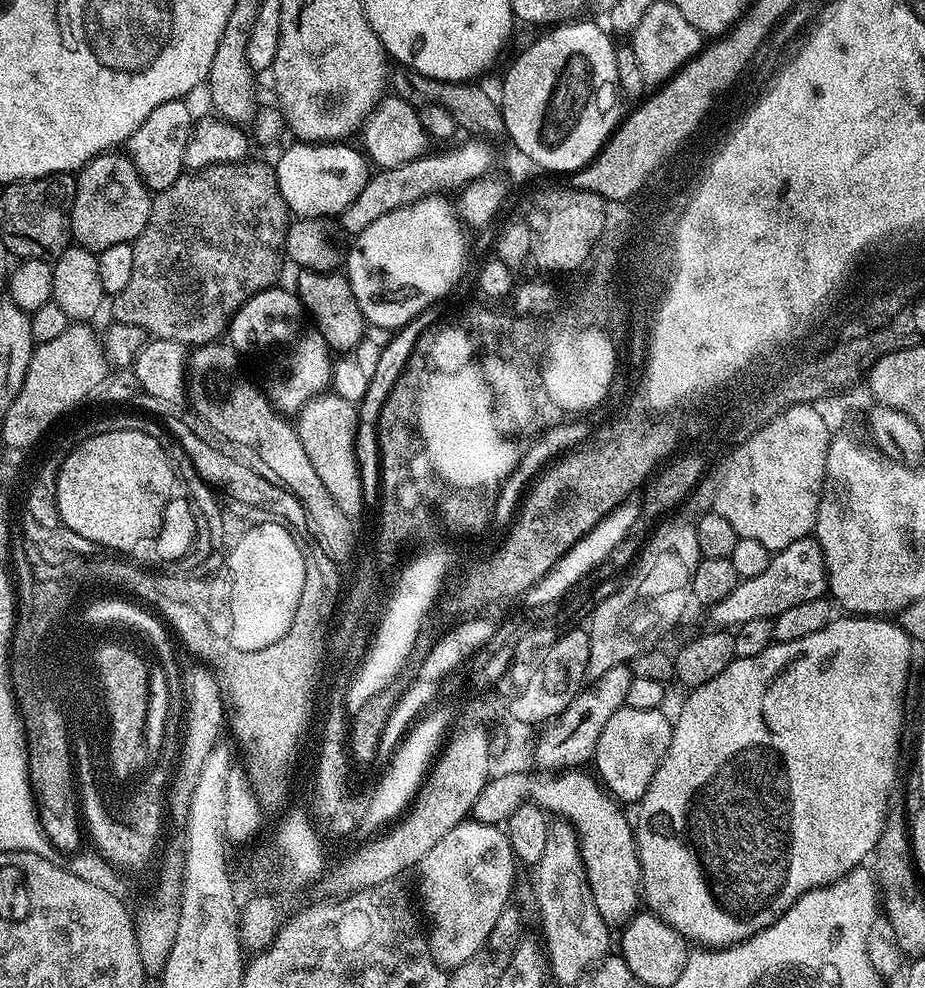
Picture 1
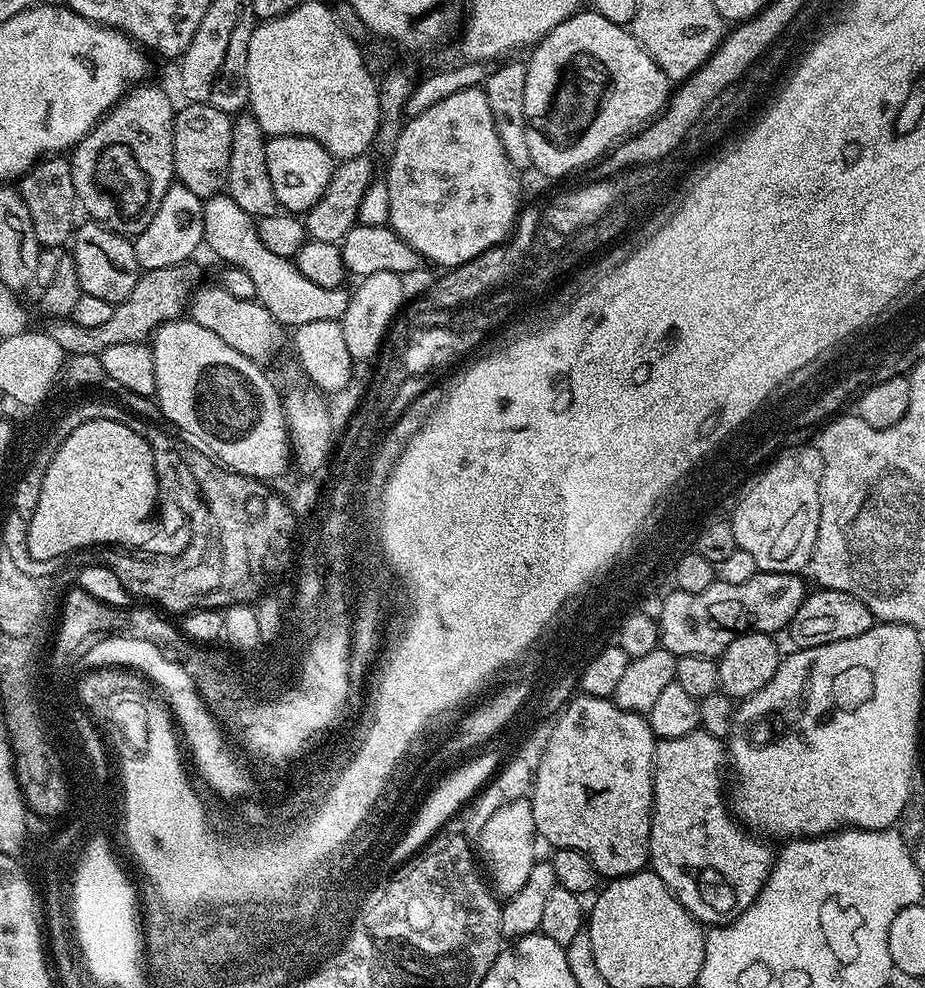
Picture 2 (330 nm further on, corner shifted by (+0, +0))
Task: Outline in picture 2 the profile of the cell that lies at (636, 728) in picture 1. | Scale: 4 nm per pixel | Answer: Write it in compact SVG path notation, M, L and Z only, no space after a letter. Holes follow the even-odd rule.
M697 730L686 734L682 738L657 739L656 741L656 753L654 754L654 766L652 767L652 825L650 826L650 842L648 843L650 868L651 871L658 874L658 878L662 878L664 885L675 894L678 902L682 902L682 906L688 913L704 926L723 926L732 923L736 917L741 916L756 900L762 886L772 872L774 863L774 852L771 852L763 844L765 841L759 835L745 830L739 819L734 818L729 805L728 808L724 805L724 768L726 772L726 744L723 739L715 737L714 734Z

